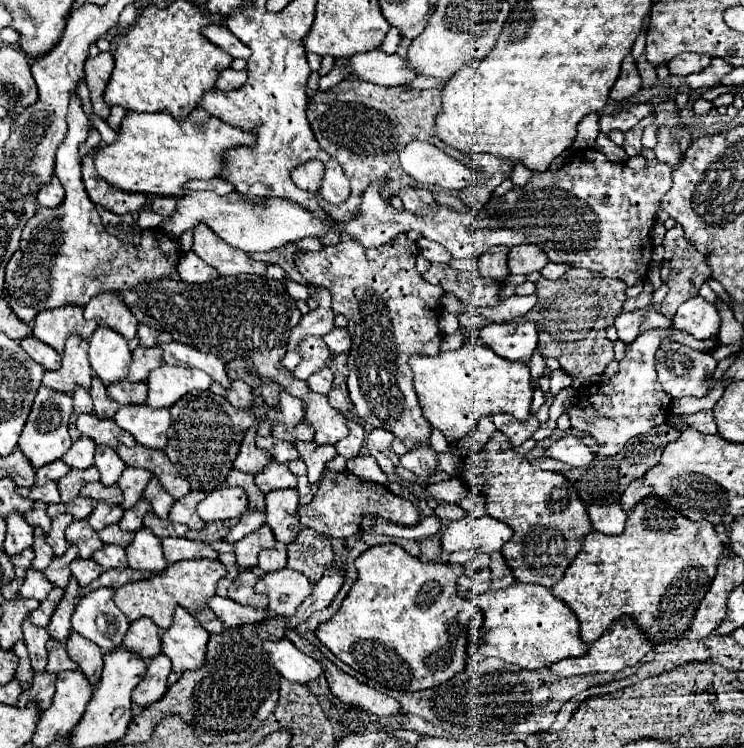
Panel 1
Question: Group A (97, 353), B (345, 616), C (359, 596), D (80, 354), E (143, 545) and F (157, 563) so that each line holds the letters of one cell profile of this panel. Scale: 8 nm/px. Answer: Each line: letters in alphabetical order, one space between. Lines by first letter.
A
B C
D
E F

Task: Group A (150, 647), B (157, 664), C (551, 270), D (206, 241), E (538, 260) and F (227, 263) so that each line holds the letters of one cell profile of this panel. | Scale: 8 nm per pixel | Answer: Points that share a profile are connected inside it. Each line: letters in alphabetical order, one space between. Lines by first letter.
A
B
C
D F
E

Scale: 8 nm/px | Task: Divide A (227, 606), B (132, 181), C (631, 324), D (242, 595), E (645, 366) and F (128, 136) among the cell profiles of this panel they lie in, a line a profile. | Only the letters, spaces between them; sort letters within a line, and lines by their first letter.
A
B F
C
D
E

